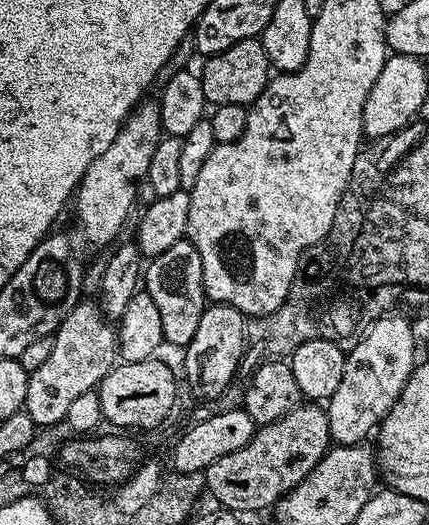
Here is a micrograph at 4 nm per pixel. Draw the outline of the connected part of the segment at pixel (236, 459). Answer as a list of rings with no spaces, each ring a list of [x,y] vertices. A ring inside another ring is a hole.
[[[300,405],[285,417],[262,424],[255,435],[237,453],[229,453],[207,468],[206,490],[215,495],[275,495],[282,497],[321,461],[329,449],[331,434],[327,413],[319,405]]]

